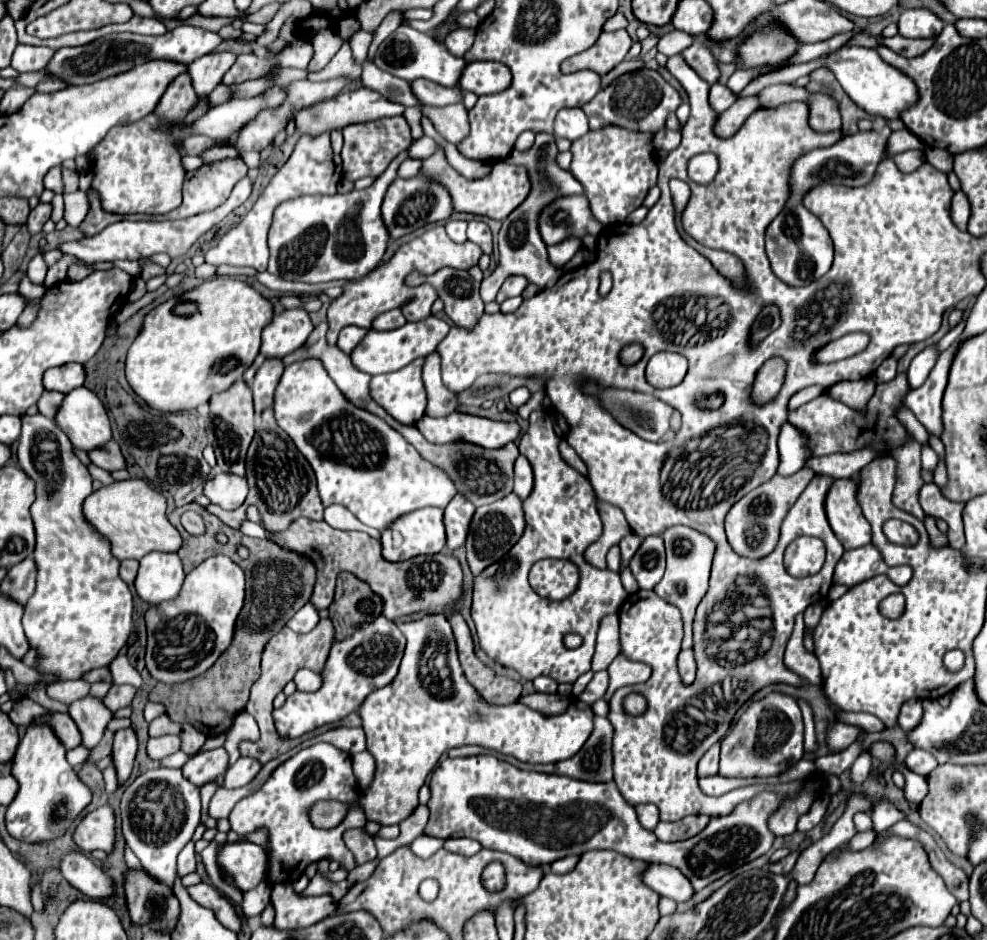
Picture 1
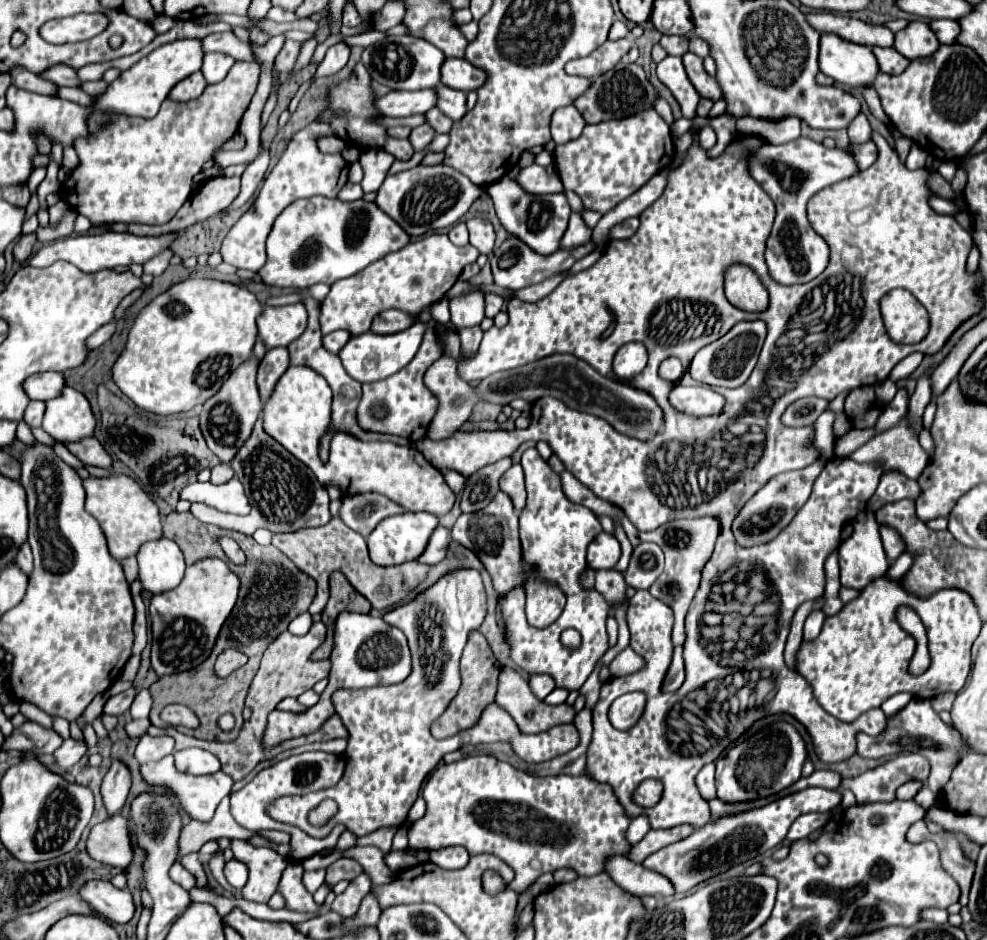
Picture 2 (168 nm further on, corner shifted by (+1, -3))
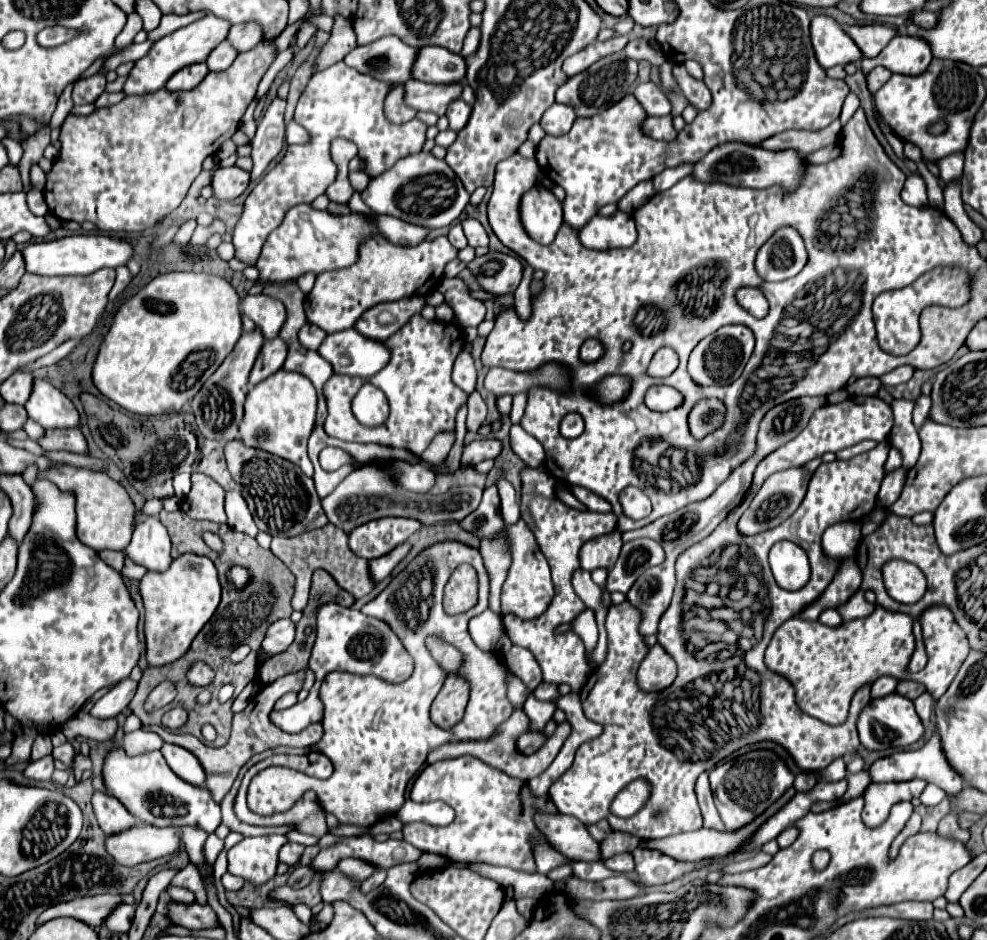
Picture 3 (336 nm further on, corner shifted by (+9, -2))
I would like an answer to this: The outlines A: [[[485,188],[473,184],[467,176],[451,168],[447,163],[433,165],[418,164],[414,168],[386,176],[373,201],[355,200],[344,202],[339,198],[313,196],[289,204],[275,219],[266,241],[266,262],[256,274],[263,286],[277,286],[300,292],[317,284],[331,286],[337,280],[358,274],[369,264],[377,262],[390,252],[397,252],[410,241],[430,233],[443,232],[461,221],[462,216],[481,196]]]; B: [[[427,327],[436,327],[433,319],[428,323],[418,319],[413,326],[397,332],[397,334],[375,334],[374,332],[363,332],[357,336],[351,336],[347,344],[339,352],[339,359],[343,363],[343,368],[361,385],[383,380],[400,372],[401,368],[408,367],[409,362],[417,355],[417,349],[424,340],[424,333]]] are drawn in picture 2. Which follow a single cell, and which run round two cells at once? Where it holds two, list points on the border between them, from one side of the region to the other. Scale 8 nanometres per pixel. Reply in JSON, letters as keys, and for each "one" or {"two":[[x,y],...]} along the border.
{"A":{"two":[[374,200],[374,203],[413,239]]},"B":"one"}

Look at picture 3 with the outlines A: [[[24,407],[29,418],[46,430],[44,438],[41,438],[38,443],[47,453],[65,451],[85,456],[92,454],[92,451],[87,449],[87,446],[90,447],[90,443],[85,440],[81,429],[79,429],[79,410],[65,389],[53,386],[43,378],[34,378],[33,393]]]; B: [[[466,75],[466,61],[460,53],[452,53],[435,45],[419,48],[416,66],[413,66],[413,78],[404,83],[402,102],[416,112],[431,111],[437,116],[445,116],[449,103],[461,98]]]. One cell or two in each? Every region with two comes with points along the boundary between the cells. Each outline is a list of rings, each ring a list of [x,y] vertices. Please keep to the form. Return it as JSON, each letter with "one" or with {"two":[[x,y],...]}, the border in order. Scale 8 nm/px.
{"A":{"two":[[78,427],[62,429],[46,430]]},"B":{"two":[[412,78],[434,83],[457,82],[461,84]]}}

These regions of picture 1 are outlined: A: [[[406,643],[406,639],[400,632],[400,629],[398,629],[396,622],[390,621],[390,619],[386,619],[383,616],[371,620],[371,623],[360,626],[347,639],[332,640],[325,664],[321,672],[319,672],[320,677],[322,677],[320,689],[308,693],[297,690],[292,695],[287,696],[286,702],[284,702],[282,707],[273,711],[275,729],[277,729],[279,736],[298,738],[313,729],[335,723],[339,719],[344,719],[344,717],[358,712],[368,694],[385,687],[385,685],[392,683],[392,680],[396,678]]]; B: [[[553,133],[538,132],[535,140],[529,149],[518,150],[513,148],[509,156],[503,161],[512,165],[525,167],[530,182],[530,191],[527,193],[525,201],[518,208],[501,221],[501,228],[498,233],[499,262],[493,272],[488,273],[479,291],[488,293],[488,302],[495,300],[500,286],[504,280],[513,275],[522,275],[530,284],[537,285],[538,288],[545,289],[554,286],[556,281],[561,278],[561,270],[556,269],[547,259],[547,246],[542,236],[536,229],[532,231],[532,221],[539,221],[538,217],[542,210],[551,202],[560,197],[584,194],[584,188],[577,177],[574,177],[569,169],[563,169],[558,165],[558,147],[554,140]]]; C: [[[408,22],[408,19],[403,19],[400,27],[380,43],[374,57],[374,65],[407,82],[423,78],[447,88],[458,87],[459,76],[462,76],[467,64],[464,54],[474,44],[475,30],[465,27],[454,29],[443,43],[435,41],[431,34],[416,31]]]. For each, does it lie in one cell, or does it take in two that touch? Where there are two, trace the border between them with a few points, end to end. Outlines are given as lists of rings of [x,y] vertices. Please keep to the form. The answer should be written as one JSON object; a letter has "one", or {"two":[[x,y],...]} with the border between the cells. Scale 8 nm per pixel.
{"A":"one","B":"one","C":{"two":[[444,43],[451,53],[463,58]]}}

